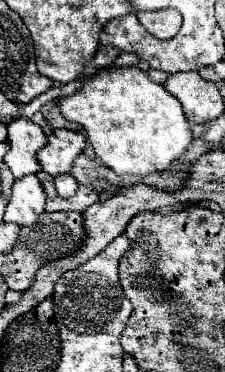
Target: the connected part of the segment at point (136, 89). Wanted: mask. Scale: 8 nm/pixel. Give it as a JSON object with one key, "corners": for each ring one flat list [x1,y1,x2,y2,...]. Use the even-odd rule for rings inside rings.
{"corners":[[111,65,107,69,99,69,83,81,79,91,59,101,59,111,67,121,75,121,87,131,87,139,91,141,95,155,117,175,149,175,153,171,167,171,193,141,181,103,165,91,163,85,153,83,151,77,139,67]]}

